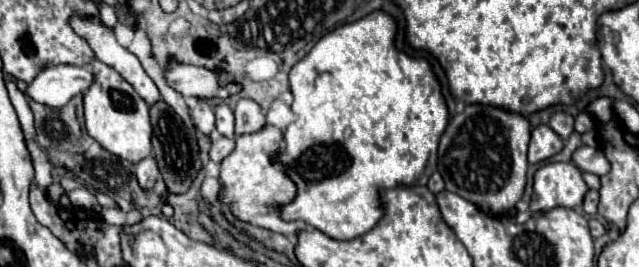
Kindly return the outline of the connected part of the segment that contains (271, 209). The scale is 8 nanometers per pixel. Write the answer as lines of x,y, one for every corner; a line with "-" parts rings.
269,124
259,132
239,136
235,152
231,152
221,162
219,200
241,222
269,228
273,232
285,234
287,238
295,238
295,234
305,230
307,224
305,222
285,222
279,218
279,206
287,204
295,198
295,184
285,176
283,166
279,162
275,162
275,154
281,148
281,140
283,140
283,132

